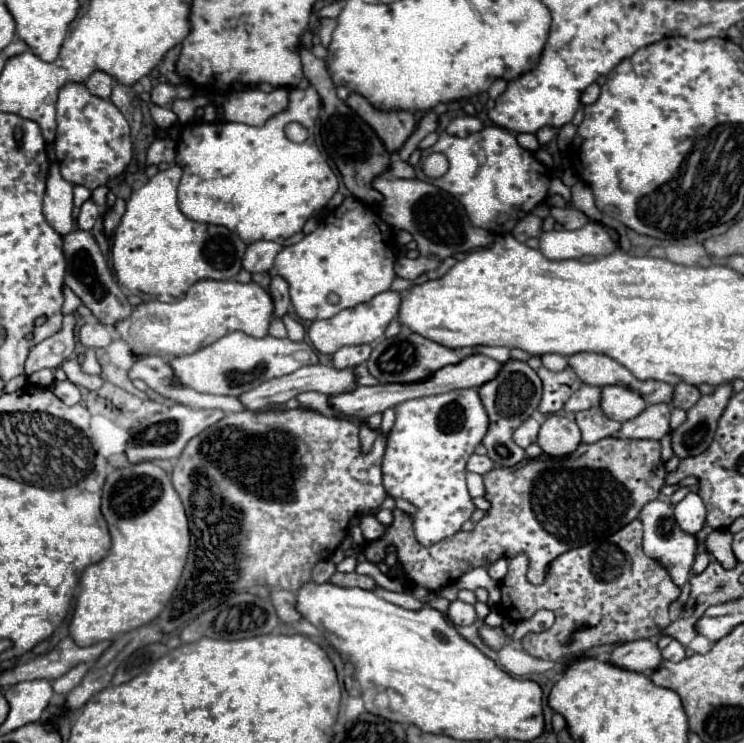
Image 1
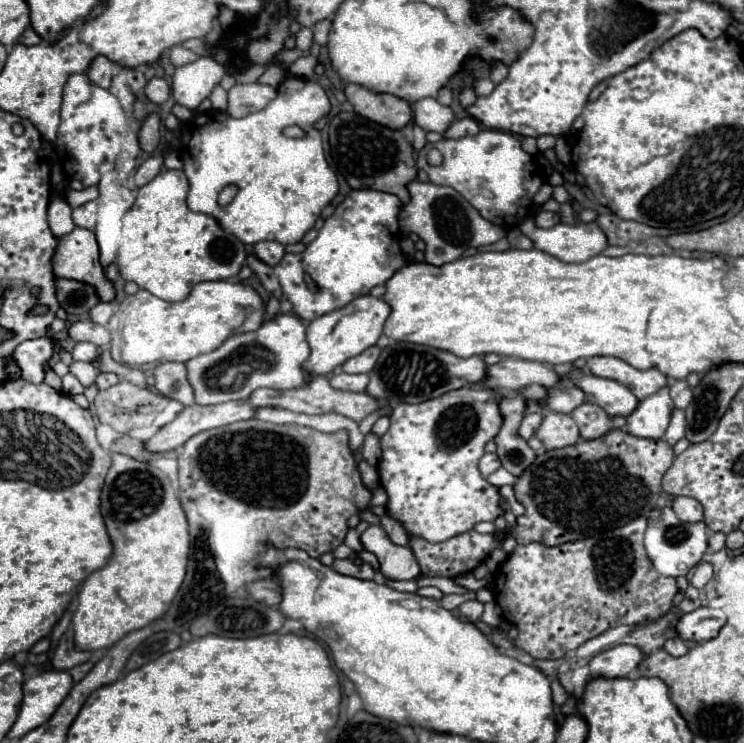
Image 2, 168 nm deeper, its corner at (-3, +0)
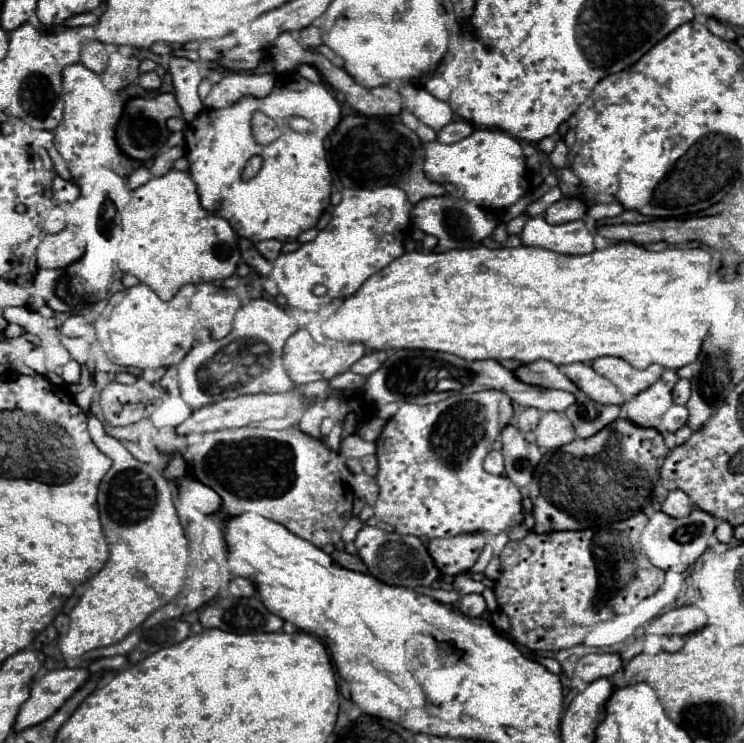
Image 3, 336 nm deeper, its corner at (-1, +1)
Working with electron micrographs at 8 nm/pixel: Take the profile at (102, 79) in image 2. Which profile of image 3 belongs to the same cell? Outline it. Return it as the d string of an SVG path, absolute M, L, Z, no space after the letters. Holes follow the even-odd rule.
M88 41L82 49L82 57L80 61L94 73L102 73L108 65L108 49L112 49L110 45L106 43L100 43L100 41Z

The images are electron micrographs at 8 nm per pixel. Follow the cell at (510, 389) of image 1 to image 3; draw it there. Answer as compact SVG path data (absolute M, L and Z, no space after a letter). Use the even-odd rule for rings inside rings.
M506 425L506 429L502 429L500 441L506 477L510 477L518 487L526 487L532 479L536 463L542 459L540 447L536 443L528 443L524 433L514 425Z

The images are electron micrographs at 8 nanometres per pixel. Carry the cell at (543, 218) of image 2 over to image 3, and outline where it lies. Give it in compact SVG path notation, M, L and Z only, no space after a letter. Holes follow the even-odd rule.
M563 197L560 201L552 203L552 205L546 209L544 219L550 221L552 225L558 225L558 223L574 221L574 219L584 219L586 211L587 206L584 204L584 199L579 197Z

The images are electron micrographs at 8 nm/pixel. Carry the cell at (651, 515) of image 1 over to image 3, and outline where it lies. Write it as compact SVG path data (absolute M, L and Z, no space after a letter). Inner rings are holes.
M692 509L692 513L682 519L656 511L654 515L650 515L650 519L642 531L640 545L642 545L644 555L648 557L648 561L654 567L664 569L664 571L684 573L708 549L708 541L714 535L714 527L716 527L716 519L702 509Z

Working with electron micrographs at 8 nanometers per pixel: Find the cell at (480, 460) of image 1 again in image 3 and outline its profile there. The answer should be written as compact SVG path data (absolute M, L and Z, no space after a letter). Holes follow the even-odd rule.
M490 451L484 459L484 469L492 475L502 475L504 473L504 459L502 459L502 453L500 451Z

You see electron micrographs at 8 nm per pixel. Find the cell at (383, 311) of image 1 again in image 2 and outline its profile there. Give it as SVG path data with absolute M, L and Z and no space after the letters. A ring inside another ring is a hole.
M360 296L352 300L348 306L312 320L306 330L306 338L312 352L308 362L304 364L304 370L310 374L328 374L336 366L340 366L344 360L356 354L362 354L366 348L374 346L382 336L382 328L390 312L392 312L390 306L382 298Z

